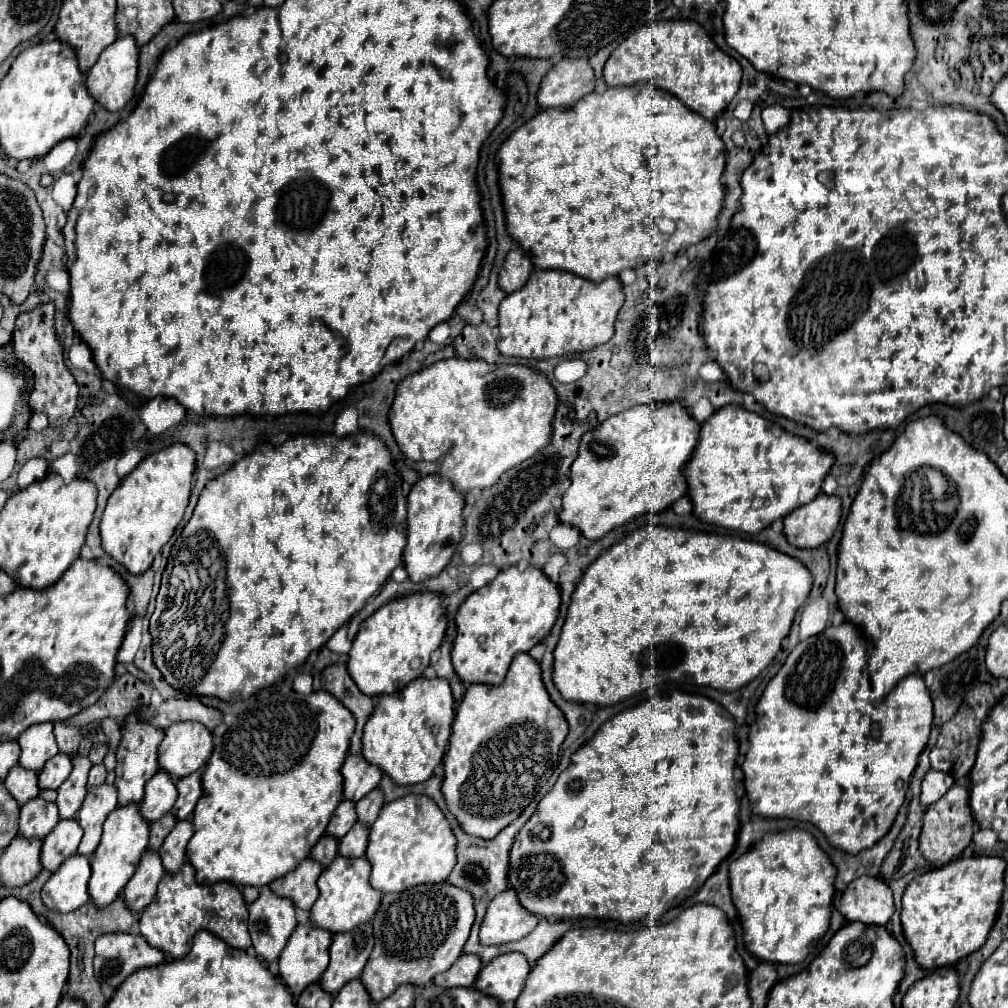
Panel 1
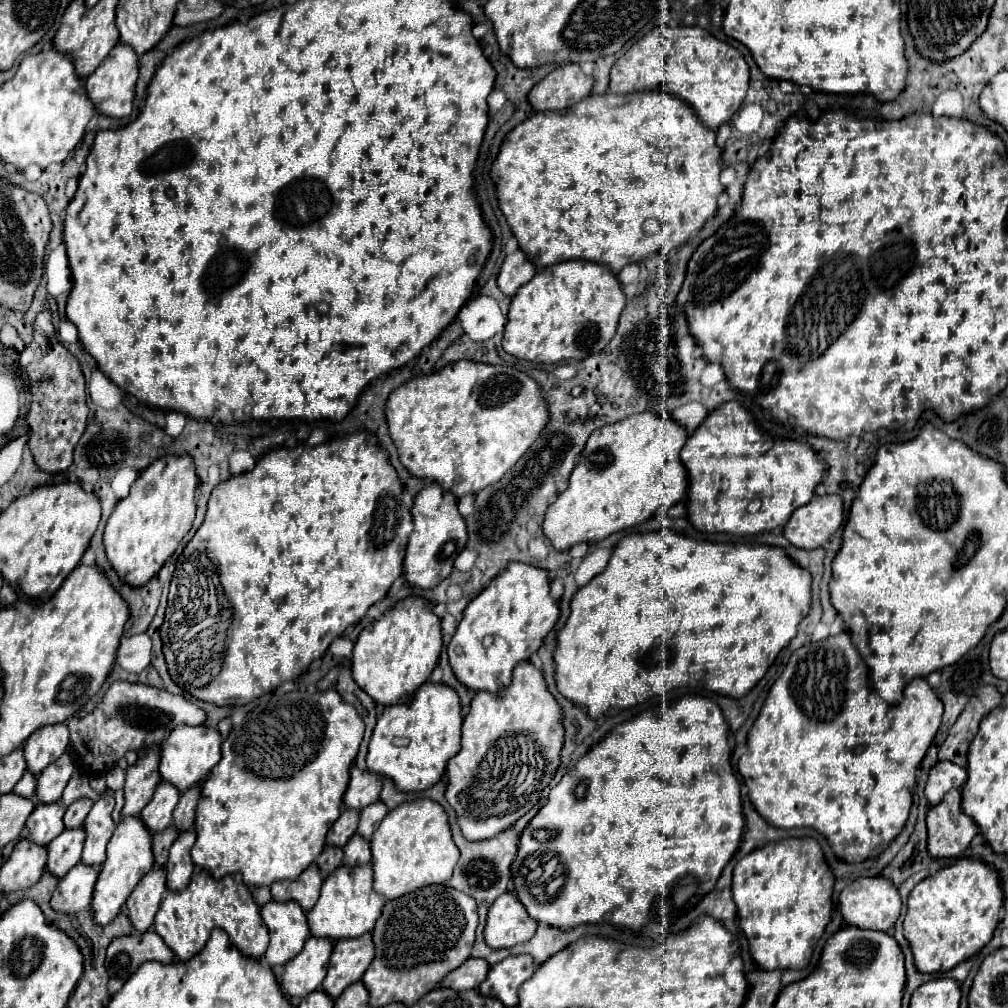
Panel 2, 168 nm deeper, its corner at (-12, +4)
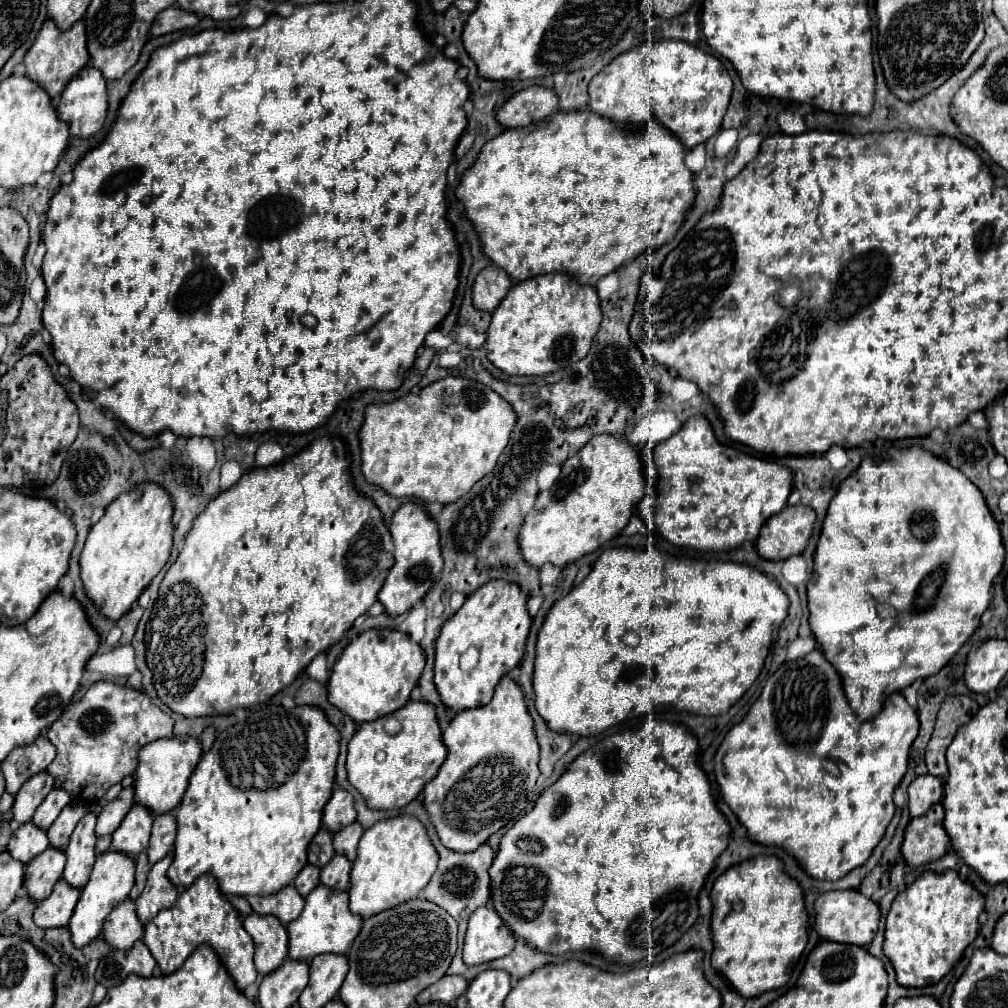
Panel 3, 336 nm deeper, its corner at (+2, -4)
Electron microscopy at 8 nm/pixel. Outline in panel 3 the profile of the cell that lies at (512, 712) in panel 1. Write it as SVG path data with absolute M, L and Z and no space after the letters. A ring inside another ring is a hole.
M508 675L502 677L492 701L484 707L456 713L442 739L448 747L448 757L438 775L424 787L424 807L442 845L470 853L526 811L528 795L540 775L534 721L526 711L518 683Z

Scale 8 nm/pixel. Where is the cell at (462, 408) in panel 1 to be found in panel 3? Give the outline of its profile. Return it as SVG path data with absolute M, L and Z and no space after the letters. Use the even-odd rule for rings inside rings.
M446 377L416 395L408 393L392 403L368 405L360 429L364 477L392 497L454 503L494 469L516 421L506 399L488 385L464 377Z

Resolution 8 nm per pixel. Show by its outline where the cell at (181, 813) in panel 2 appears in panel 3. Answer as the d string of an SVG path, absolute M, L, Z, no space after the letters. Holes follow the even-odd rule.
M166 813L166 815L154 817L152 837L150 837L150 845L148 845L148 859L150 859L150 863L156 863L164 855L168 855L174 849L174 839L176 839L174 813Z

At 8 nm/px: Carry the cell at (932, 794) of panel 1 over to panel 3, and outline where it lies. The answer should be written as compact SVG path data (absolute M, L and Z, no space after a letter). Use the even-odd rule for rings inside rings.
M930 773L920 775L912 781L912 785L908 787L908 807L910 807L910 815L912 817L920 817L926 809L930 809L930 805L942 801L944 797L944 783L940 777L934 777Z

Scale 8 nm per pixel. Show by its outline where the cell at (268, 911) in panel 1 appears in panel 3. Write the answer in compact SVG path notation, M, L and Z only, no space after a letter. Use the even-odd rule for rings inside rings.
M248 915L244 919L244 929L252 935L254 945L256 945L256 971L260 975L268 975L270 971L276 971L282 961L288 957L288 933L274 915Z

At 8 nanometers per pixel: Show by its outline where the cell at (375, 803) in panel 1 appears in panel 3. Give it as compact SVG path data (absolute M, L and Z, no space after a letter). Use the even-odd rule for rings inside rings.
M354 821L348 827L344 827L342 831L334 833L334 849L336 849L336 853L346 855L350 861L354 861L356 859L358 841L360 841L362 833L364 833L364 827L358 821Z

